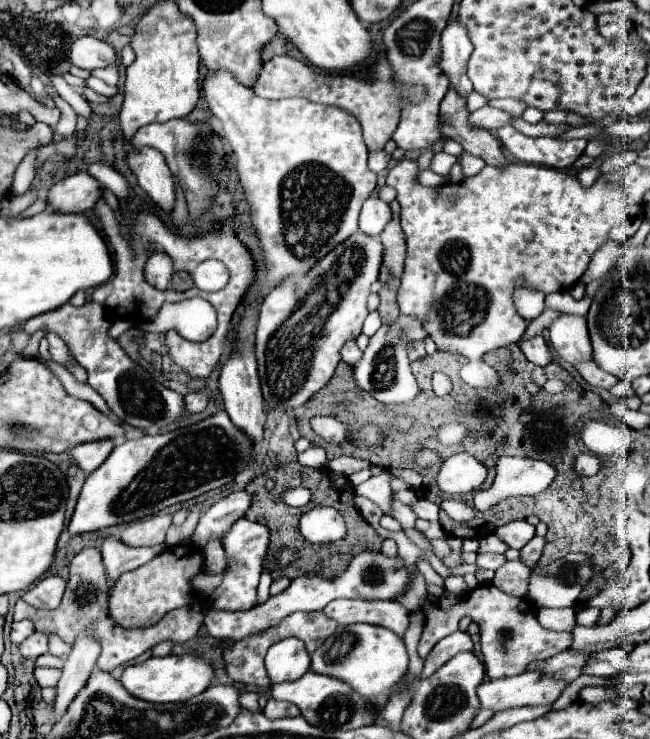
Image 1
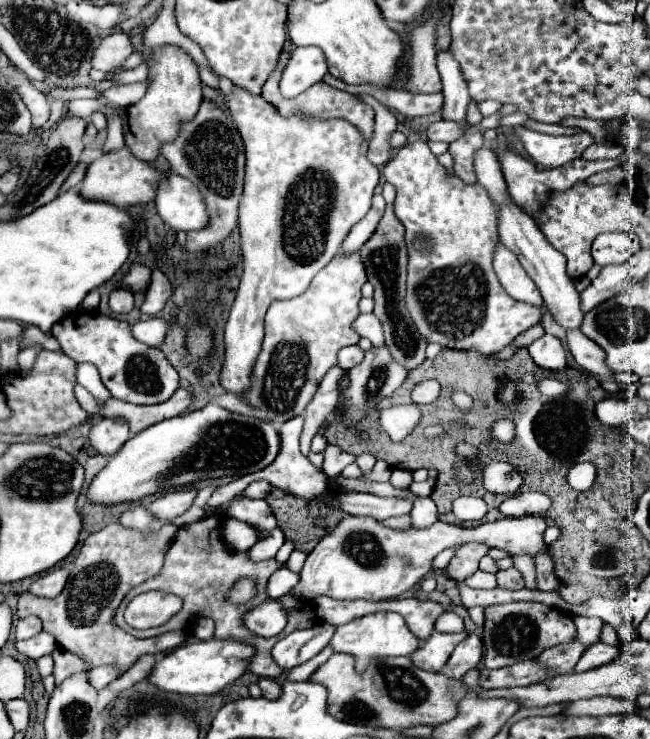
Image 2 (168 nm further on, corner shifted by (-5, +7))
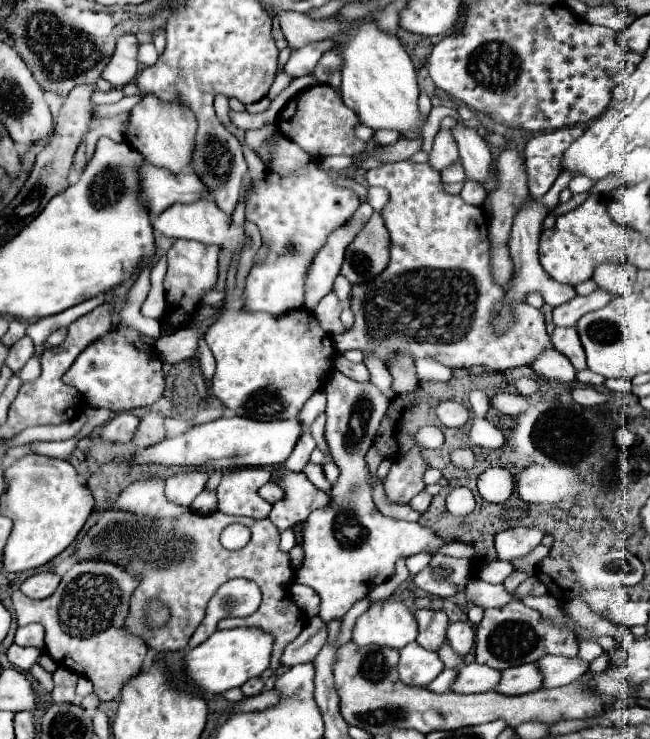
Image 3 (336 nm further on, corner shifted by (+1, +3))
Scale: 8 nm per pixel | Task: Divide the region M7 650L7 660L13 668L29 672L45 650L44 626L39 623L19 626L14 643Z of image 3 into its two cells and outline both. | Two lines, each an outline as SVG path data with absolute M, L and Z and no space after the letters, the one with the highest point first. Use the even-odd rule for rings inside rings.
M32 623L19 626L14 636L14 643L45 650L45 629L42 624Z
M12 643L7 649L7 660L13 666L23 672L29 672L30 667L33 667L38 662L38 658L43 655L43 650L36 647L20 646Z

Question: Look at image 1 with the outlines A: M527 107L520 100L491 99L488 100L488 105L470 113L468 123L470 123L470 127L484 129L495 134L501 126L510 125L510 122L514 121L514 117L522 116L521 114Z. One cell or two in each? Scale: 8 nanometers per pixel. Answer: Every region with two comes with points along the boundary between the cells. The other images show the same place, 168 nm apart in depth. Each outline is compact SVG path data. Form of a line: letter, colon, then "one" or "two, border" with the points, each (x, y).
A: two, border (488, 105), (506, 111), (513, 117)

